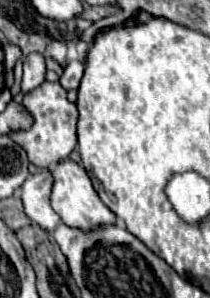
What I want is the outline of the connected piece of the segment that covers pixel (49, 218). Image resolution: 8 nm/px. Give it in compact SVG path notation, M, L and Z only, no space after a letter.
M47 169L29 175L21 187L27 217L47 231L53 231L53 227L59 225L59 215L49 205L51 187L53 187L53 175Z

